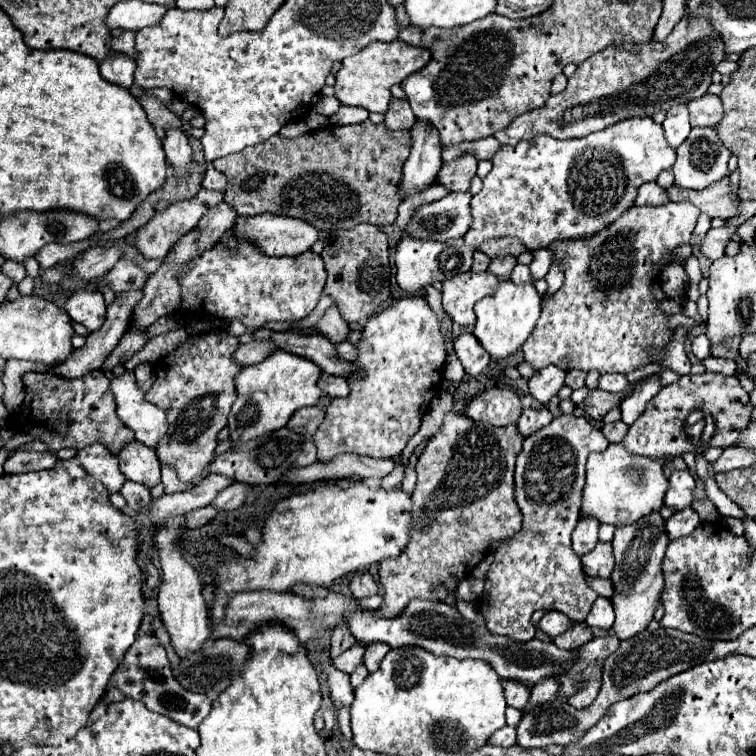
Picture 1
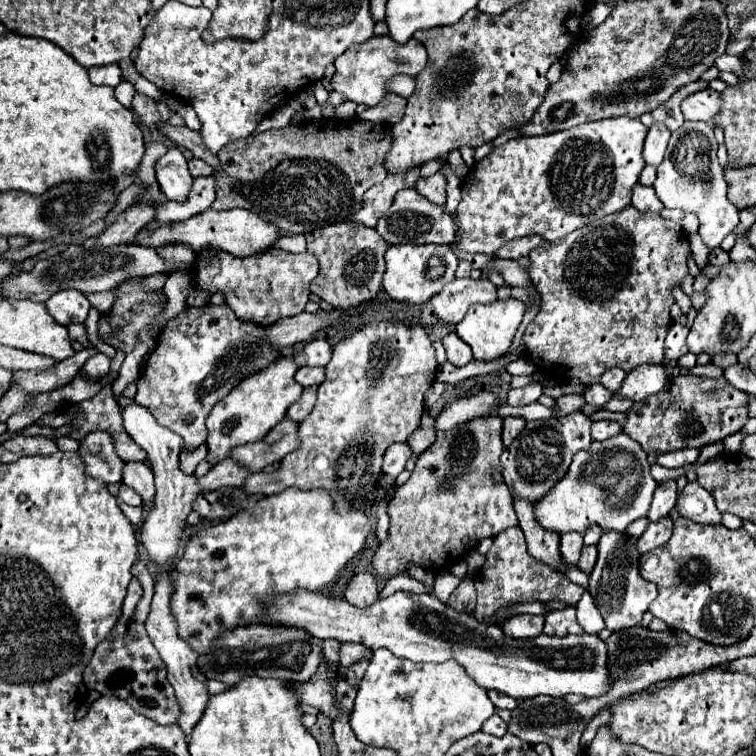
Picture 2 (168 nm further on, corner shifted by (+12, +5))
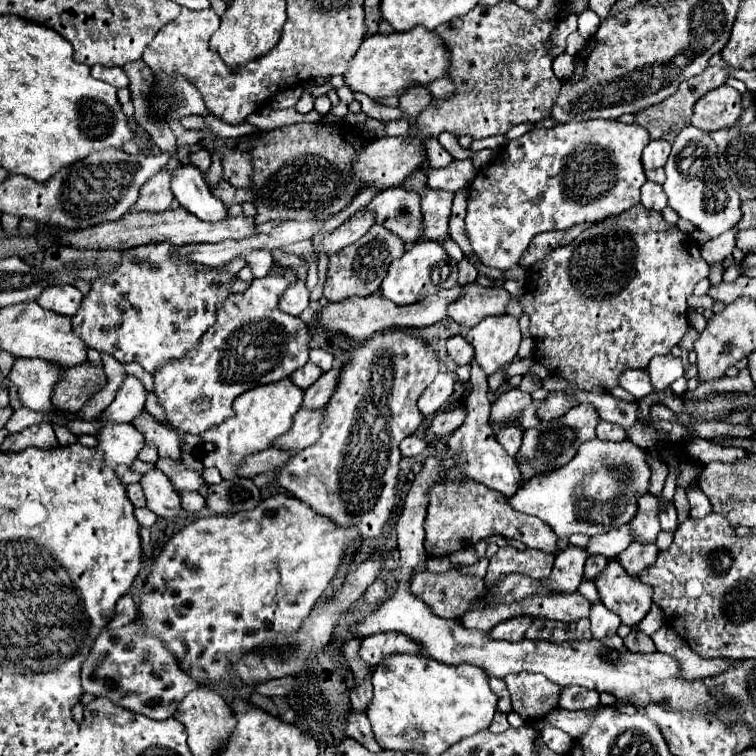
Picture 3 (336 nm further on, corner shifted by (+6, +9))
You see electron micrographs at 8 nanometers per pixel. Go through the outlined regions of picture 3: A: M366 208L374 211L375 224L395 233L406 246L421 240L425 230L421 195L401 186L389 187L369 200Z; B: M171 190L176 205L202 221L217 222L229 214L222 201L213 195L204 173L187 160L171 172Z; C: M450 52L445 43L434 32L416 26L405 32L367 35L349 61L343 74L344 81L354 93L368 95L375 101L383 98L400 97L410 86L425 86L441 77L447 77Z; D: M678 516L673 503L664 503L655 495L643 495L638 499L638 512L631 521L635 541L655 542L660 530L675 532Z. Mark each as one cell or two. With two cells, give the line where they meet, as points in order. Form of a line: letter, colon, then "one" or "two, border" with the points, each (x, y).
A: one
B: one
C: one
D: two, border (658, 497), (657, 516), (661, 529)

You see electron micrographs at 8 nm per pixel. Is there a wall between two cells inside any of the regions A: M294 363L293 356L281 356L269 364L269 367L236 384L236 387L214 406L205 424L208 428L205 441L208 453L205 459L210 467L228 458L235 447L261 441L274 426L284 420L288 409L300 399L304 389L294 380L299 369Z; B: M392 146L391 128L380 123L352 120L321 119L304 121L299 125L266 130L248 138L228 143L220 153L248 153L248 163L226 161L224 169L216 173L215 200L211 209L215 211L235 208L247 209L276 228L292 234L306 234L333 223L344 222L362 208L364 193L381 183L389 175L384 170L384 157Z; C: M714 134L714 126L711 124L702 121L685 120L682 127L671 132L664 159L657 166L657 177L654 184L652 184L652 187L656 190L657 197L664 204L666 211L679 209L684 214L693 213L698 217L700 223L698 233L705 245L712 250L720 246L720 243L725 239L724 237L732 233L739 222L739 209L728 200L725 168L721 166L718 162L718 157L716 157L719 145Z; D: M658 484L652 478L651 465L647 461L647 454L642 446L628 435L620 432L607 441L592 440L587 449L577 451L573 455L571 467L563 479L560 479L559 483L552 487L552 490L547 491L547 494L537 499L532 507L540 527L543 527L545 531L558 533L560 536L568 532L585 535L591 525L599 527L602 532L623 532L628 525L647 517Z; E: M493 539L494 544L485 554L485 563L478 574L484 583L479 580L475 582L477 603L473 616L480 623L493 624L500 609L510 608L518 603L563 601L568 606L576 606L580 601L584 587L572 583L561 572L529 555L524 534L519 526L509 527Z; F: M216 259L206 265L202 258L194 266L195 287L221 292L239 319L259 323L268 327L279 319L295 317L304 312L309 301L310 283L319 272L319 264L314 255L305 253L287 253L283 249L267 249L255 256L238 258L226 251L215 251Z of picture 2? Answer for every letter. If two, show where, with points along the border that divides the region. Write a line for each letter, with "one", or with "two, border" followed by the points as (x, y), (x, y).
A: one
B: one
C: one
D: one
E: one
F: one

